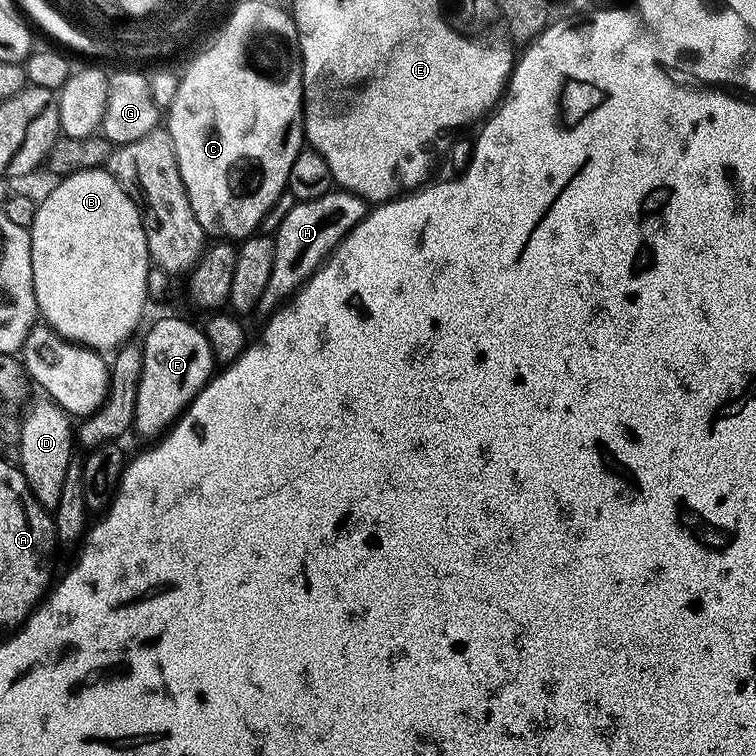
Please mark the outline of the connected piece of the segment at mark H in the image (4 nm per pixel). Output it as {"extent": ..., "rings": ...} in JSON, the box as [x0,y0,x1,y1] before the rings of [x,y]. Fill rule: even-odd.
{"extent":[262,190,370,310],"rings":[[[333,190],[322,194],[322,198],[301,200],[291,206],[293,208],[281,218],[274,231],[274,266],[270,270],[270,282],[262,301],[263,307],[268,307],[268,310],[275,309],[297,292],[346,239],[348,231],[363,222],[370,211],[368,201],[343,190]]]}

